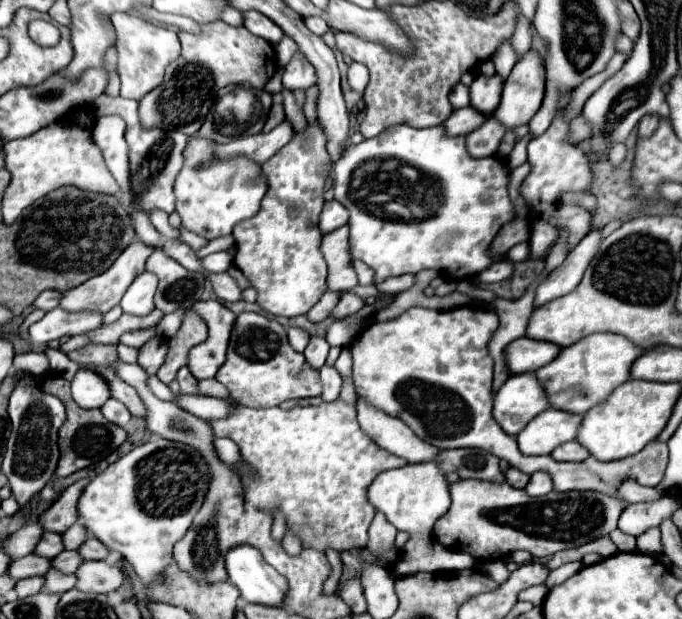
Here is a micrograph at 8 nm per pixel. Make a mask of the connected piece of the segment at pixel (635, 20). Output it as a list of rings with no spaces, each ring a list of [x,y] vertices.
[[[619,1],[619,13],[623,19],[623,33],[635,41],[639,35],[639,17],[637,17],[633,5],[629,1]]]

